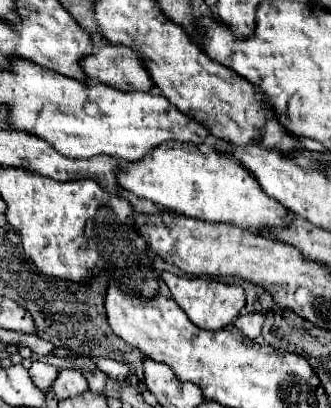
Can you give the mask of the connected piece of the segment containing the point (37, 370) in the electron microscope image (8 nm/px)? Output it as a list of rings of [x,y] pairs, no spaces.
[[[34,361],[30,367],[30,377],[34,381],[34,385],[42,391],[48,391],[52,387],[52,379],[56,379],[60,369],[44,363],[44,361]]]

